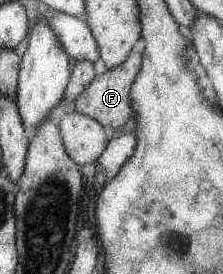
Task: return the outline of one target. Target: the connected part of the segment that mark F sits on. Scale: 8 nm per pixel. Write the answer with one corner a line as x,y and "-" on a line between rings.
134,52
120,67
108,69
103,74
97,75
90,86
76,98
74,106
76,112
84,116
93,117
100,124
110,126
114,130
122,127
133,119
134,112
132,101
132,86
136,82
138,71
141,70
141,59
143,55

